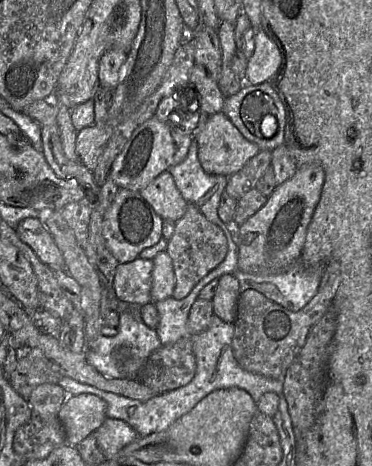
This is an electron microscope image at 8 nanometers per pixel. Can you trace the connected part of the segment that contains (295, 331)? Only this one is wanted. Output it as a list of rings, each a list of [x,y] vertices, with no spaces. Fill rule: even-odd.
[[[338,262],[326,265],[316,294],[300,310],[289,311],[256,290],[242,291],[237,302],[237,315],[231,341],[233,355],[244,370],[272,379],[282,379],[305,343],[311,327],[332,305],[340,281]]]

